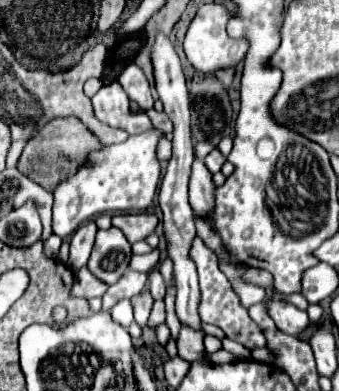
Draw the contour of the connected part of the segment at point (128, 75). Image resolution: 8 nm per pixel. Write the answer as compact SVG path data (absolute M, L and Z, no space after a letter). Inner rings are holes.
M134 63L126 65L124 71L118 75L118 83L124 87L124 91L132 103L138 103L138 107L142 107L144 111L152 109L154 99L150 93L150 85L138 65L134 65Z

